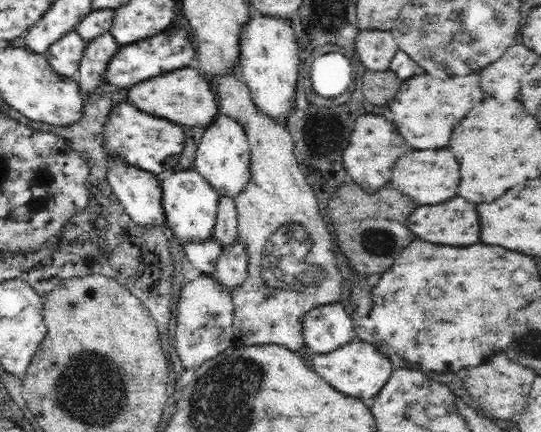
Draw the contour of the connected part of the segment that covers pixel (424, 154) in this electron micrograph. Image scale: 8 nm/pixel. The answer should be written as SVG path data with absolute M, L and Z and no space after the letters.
M433 149L433 151L413 151L411 157L401 157L393 167L393 183L405 195L413 197L421 205L443 203L457 195L459 185L459 163L449 149Z

